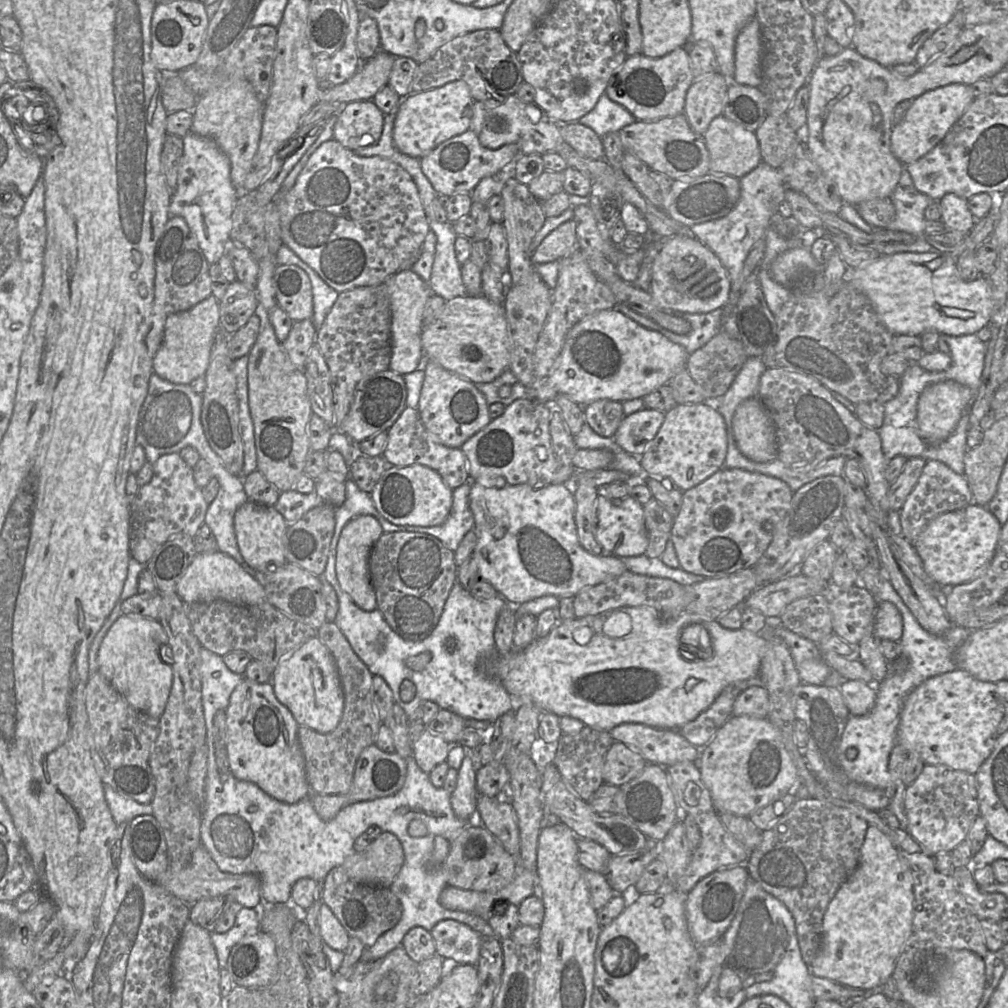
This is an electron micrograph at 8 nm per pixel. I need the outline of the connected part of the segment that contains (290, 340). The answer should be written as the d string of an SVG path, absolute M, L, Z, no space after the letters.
M312 319L294 321L286 340L281 343L285 353L297 369L303 369L311 347L316 342L317 329Z

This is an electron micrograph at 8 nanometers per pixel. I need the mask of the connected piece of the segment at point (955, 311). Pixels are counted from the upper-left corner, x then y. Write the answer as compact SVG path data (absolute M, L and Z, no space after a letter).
M894 253L881 255L876 260L855 269L847 269L846 281L870 300L878 318L893 335L920 336L928 331L949 336L976 334L990 320L990 299L986 276L972 282L960 279L956 258L950 253Z

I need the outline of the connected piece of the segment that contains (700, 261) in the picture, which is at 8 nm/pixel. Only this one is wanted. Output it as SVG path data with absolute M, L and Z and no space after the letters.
M675 235L661 240L661 249L656 253L652 264L649 289L656 308L662 311L708 313L722 308L727 303L730 290L731 281L720 259L696 237Z

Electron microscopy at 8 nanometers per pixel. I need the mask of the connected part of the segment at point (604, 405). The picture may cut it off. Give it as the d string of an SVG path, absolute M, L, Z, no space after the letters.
M600 399L583 406L585 422L603 437L613 438L624 415L622 402Z

